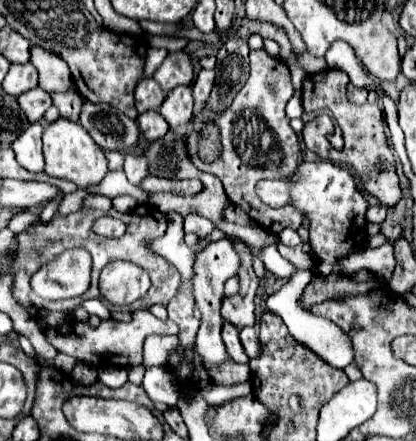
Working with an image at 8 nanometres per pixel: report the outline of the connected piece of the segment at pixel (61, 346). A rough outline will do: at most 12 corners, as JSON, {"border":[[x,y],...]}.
{"border":[[148,310],[130,322],[110,318],[96,330],[74,322],[48,330],[58,352],[102,368],[142,364],[148,334],[168,322]]}

